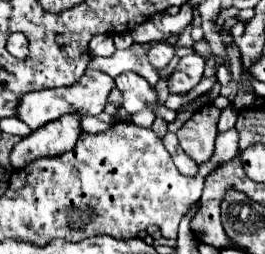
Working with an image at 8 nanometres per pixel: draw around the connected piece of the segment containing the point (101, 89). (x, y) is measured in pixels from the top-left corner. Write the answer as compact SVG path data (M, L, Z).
M88 69L82 79L70 87L58 87L54 91L34 91L30 95L22 97L22 107L18 107L18 117L28 123L32 129L40 129L42 125L56 121L62 115L68 113L76 113L80 117L84 115L100 115L104 111L106 99L110 95L110 91L114 89L114 81L110 75L106 75L104 71L98 69Z

